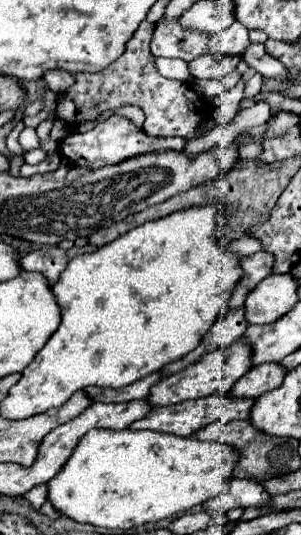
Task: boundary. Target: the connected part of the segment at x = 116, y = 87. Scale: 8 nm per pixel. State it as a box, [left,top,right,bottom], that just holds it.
[55,20,205,140]

